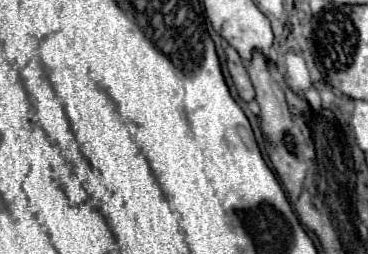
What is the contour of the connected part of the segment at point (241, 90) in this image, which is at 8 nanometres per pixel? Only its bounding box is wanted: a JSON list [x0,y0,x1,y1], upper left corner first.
[226,47,254,101]

